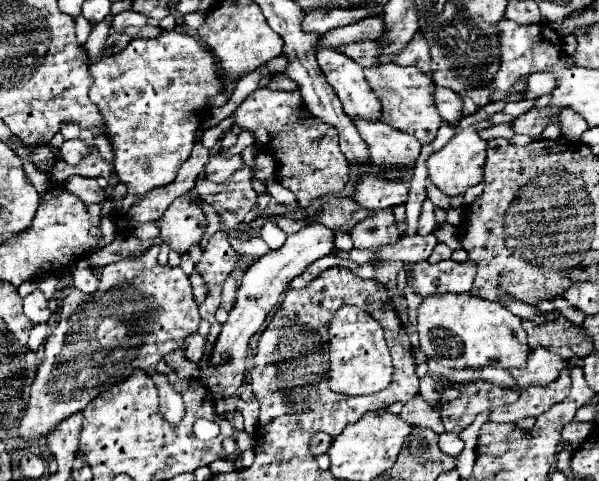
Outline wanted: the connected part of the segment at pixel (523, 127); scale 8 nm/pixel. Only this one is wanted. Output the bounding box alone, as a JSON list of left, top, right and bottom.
[510,106,558,140]

